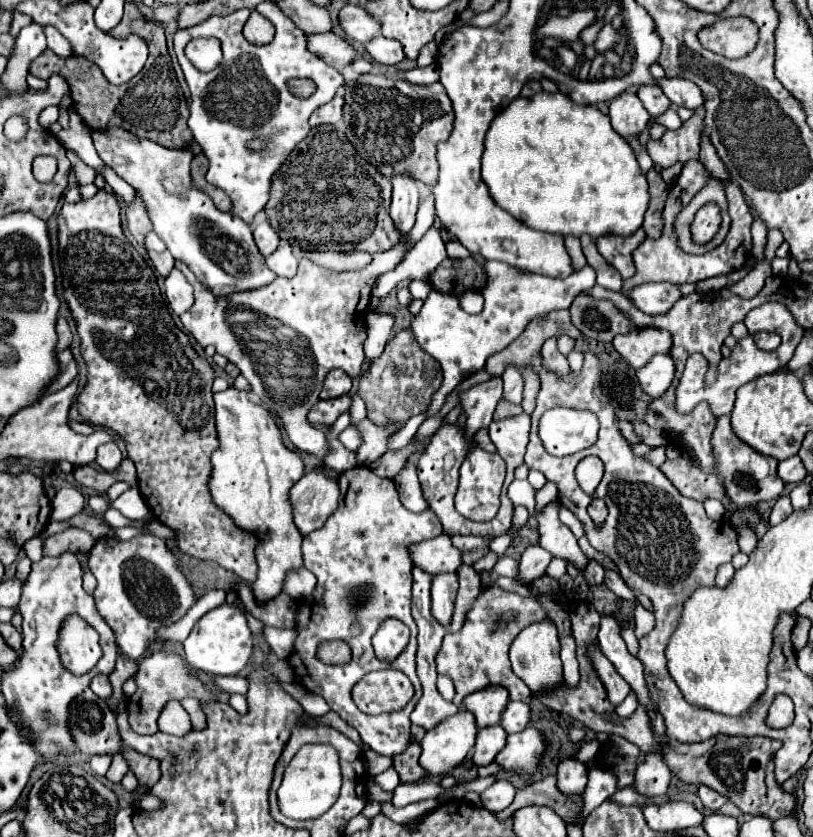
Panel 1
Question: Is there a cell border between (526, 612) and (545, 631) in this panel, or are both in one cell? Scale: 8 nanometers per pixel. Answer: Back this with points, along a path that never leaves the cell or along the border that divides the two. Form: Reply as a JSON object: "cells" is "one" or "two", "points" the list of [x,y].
{"cells":"two","points":[[518,679],[517,676],[514,676],[511,662],[508,660],[511,643],[529,625],[550,620]]}

